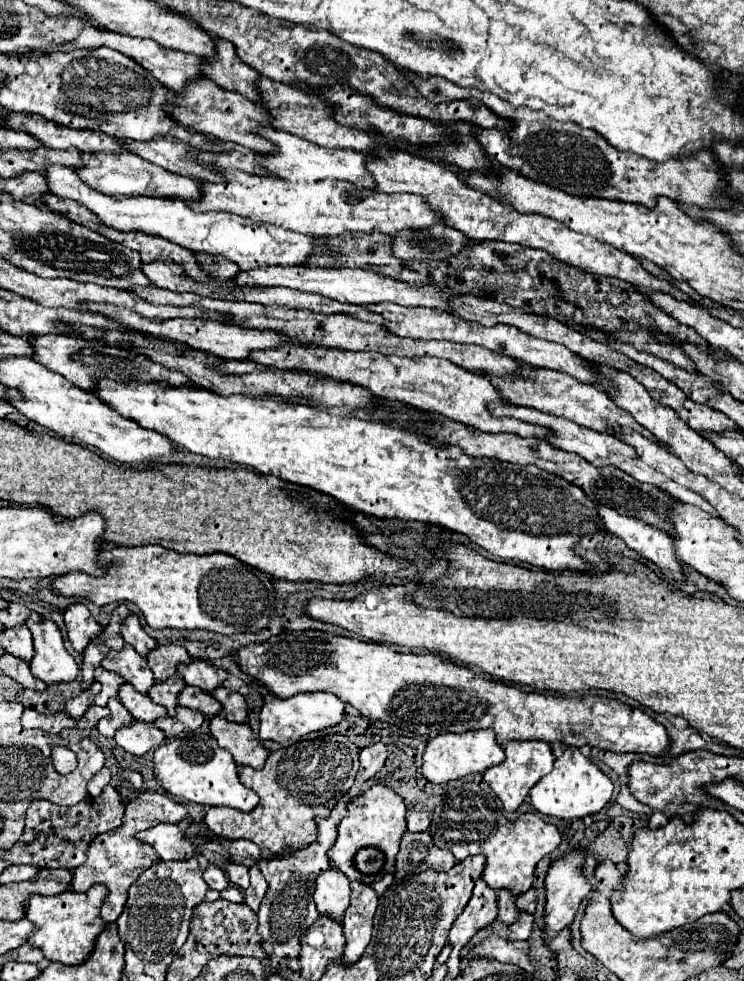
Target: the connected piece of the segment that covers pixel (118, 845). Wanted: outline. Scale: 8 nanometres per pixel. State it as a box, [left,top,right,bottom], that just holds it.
[71,825,159,923]

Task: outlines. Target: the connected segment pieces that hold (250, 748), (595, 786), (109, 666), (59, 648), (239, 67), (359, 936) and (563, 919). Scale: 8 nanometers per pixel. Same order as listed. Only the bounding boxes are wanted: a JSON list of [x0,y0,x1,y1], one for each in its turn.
[[211,715,269,769],[529,747,613,819],[101,645,155,695],[27,619,79,685],[201,39,259,103],[343,881,377,965],[545,851,591,941]]

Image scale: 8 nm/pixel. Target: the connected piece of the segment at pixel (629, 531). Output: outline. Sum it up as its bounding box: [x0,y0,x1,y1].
[597,505,683,581]

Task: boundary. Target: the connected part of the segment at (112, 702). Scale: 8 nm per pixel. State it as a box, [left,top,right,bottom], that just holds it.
[107,699,133,729]

